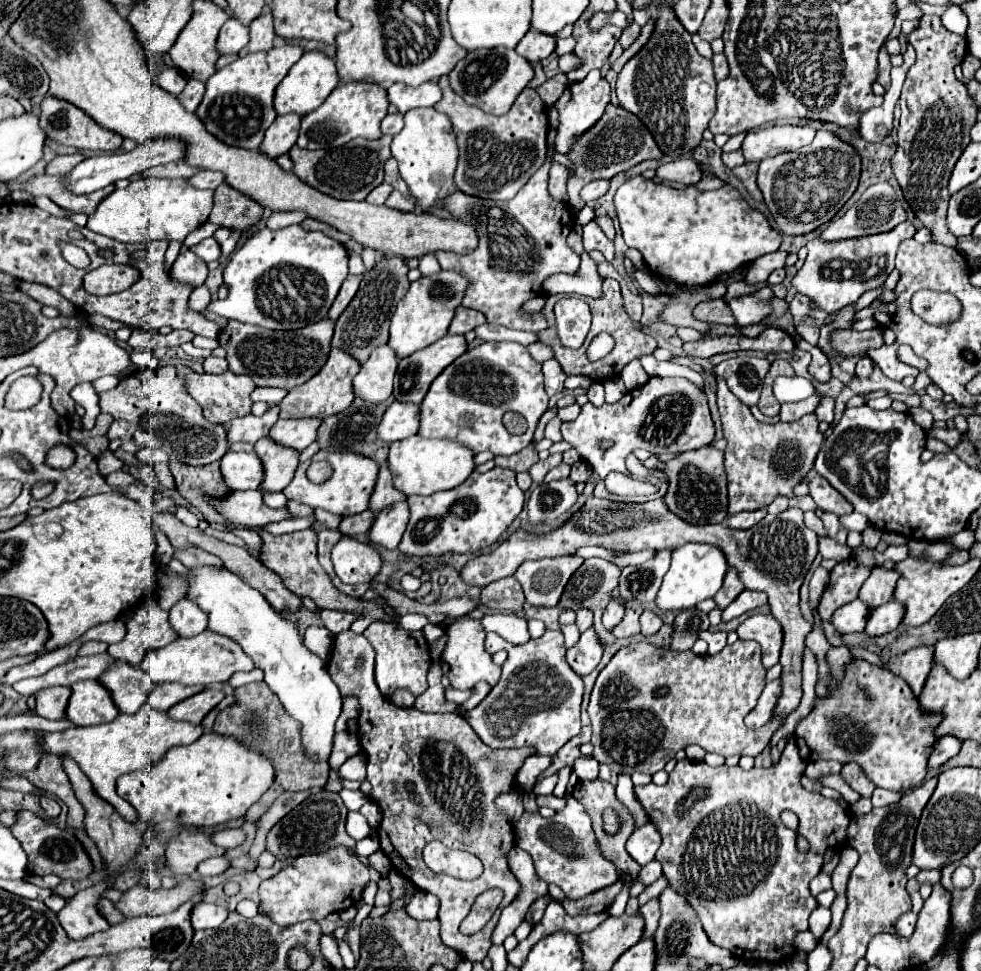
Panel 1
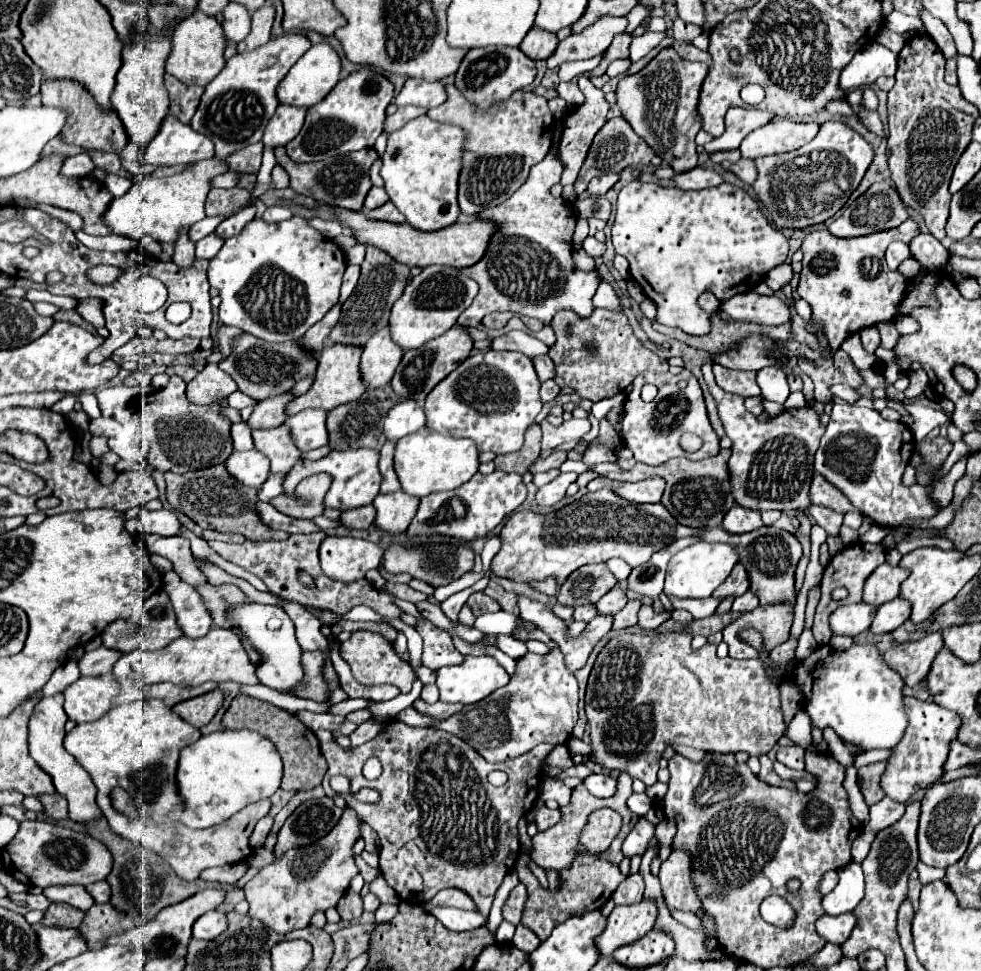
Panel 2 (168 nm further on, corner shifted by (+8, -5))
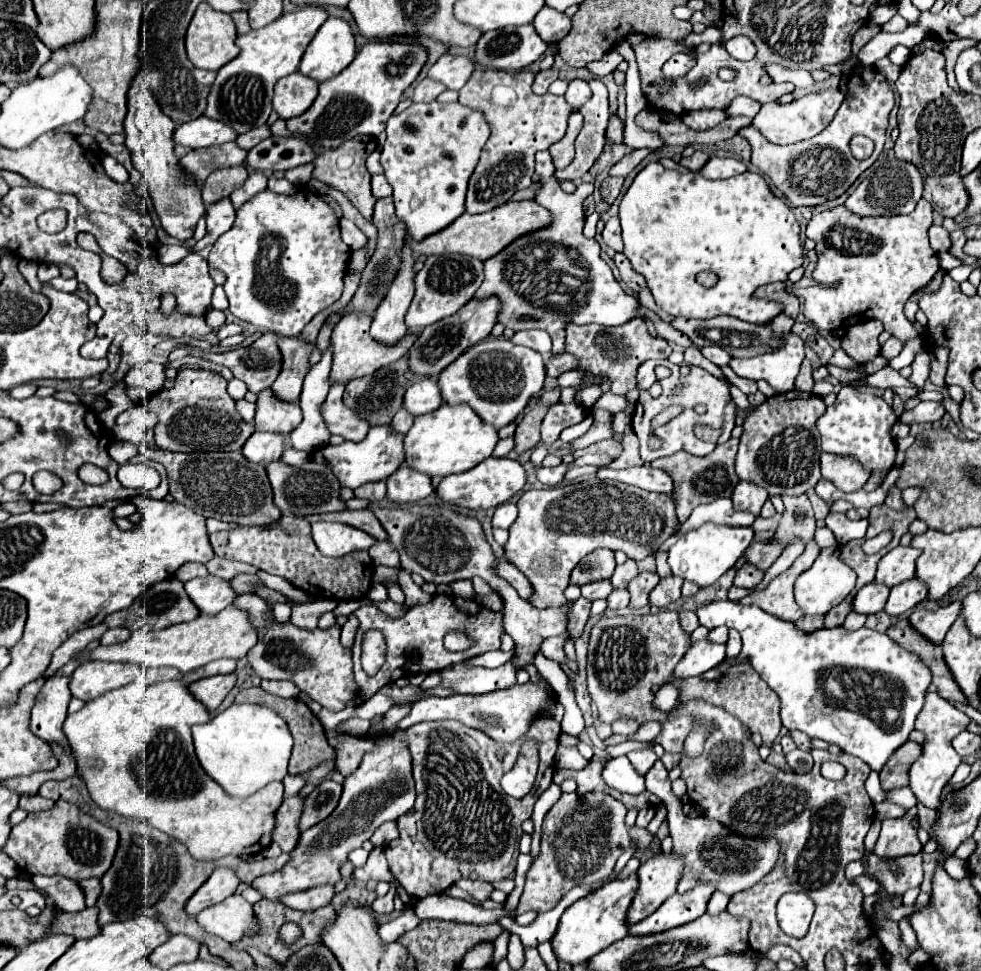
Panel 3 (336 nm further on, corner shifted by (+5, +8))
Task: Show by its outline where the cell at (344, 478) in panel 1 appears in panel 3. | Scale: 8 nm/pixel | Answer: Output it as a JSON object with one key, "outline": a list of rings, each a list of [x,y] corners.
{"outline":[[[381,425],[381,427],[371,427],[371,431],[367,433],[367,437],[359,443],[353,441],[345,441],[337,447],[323,447],[313,455],[313,461],[323,463],[323,459],[327,461],[329,469],[335,473],[335,477],[339,479],[341,487],[349,487],[349,489],[357,489],[359,485],[371,483],[371,481],[383,481],[389,475],[393,475],[399,465],[405,463],[405,449],[403,449],[403,435],[399,431],[395,431],[391,425]]]}

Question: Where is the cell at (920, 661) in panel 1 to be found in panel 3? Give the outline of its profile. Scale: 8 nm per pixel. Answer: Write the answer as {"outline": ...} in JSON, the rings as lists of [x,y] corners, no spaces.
{"outline":[[[955,601],[947,607],[939,607],[935,611],[929,611],[929,609],[915,609],[909,617],[911,625],[927,635],[929,641],[933,643],[941,643],[945,633],[949,631],[949,627],[953,625],[953,621],[961,615],[961,601]]]}

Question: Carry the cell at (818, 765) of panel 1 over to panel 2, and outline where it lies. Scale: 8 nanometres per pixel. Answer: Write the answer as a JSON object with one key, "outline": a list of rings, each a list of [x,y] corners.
{"outline":[[[868,750],[868,752],[862,752],[854,758],[854,766],[860,768],[870,762],[884,762],[888,756],[890,756],[890,750]]]}

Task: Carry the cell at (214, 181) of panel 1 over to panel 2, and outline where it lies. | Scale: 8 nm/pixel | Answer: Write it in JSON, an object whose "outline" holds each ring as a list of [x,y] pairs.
{"outline":[[[228,170],[228,172],[224,172],[224,174],[220,174],[220,176],[210,180],[210,184],[214,188],[234,188],[236,182],[238,182],[238,174],[232,172],[232,170]]]}

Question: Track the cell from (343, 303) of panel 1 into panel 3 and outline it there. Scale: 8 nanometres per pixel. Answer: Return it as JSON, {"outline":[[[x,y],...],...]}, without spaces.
{"outline":[[[299,337],[279,339],[277,347],[281,351],[281,373],[273,383],[275,395],[287,401],[299,401],[305,373],[309,371],[309,353],[311,345],[305,345]]]}

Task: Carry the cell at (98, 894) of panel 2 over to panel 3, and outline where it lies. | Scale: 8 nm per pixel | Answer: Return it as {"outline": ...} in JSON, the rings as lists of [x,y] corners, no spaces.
{"outline":[[[85,879],[85,881],[79,883],[79,887],[81,887],[83,893],[85,893],[85,903],[87,903],[89,907],[93,907],[95,901],[97,901],[97,897],[99,897],[99,893],[101,893],[101,883],[99,883],[99,879]]]}

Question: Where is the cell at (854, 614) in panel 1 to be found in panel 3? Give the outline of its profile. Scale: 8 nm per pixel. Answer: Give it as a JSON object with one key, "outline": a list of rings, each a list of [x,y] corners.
{"outline":[[[869,583],[855,595],[853,611],[865,613],[865,615],[879,613],[879,611],[883,611],[883,607],[887,603],[887,597],[889,597],[889,587],[887,585],[883,585],[883,583]]]}

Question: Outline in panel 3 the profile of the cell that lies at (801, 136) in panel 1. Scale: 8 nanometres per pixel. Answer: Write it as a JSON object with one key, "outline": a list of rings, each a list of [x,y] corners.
{"outline":[[[827,89],[827,91],[819,91],[819,93],[809,93],[801,99],[795,99],[787,105],[781,103],[765,103],[761,107],[761,111],[755,115],[753,125],[759,127],[759,131],[765,135],[767,141],[775,143],[775,145],[791,145],[803,139],[811,139],[813,135],[821,133],[835,117],[837,109],[843,103],[843,93],[839,89]]]}

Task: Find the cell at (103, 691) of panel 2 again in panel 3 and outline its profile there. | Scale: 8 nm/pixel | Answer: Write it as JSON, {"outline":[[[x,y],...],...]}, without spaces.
{"outline":[[[89,661],[79,665],[71,675],[71,693],[81,701],[91,701],[105,691],[127,685],[139,675],[139,667],[133,663],[103,663]]]}

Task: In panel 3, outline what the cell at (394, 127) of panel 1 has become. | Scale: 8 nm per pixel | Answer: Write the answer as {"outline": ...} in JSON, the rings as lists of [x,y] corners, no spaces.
{"outline":[[[423,79],[417,83],[415,93],[413,93],[413,101],[433,101],[437,99],[437,95],[441,95],[447,87],[439,81],[433,79]]]}

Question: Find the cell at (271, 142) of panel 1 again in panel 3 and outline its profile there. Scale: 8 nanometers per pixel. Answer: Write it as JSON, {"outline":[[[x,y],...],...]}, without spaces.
{"outline":[[[295,71],[277,81],[273,95],[273,109],[279,113],[281,119],[299,117],[315,101],[317,87],[319,83],[315,79]]]}

